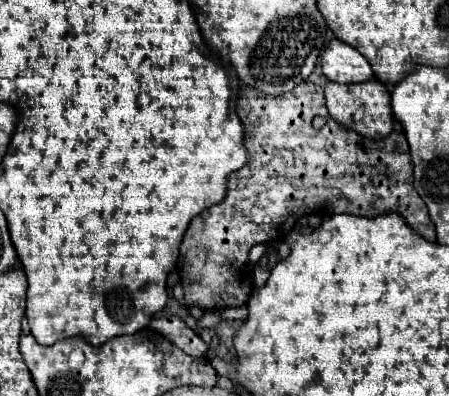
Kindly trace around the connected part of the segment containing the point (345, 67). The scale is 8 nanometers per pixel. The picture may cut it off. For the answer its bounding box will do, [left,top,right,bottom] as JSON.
[322,40,372,84]

